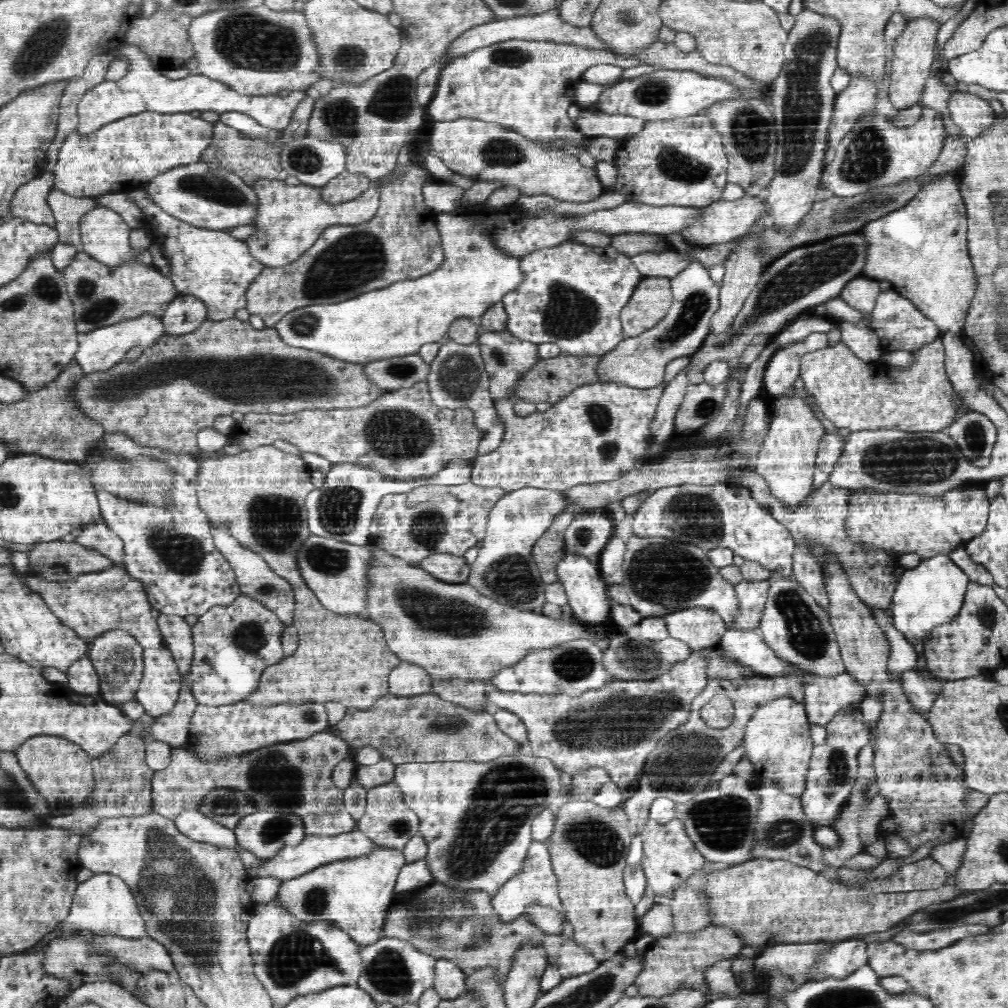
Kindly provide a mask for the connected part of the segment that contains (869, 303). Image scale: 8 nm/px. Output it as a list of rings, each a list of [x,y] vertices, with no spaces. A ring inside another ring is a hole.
[[[860,276],[850,280],[839,297],[852,308],[868,315],[876,306],[880,294],[880,282]]]

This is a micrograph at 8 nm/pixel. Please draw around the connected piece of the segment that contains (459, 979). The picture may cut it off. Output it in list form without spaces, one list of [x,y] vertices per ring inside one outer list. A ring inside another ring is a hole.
[[[436,960],[433,988],[442,997],[442,1000],[458,998],[466,988],[466,975],[454,961]]]

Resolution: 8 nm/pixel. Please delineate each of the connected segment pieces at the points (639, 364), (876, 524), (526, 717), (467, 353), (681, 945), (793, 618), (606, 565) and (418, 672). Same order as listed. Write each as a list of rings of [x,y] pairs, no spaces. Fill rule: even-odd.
[[[692,260],[690,265],[671,280],[673,304],[668,314],[651,330],[638,336],[625,337],[614,350],[600,357],[596,368],[600,384],[626,384],[631,388],[656,388],[663,382],[668,362],[676,357],[690,357],[711,332],[711,319],[719,309],[721,286],[710,278],[709,270]]]
[[[981,483],[961,485],[934,497],[855,490],[848,502],[846,530],[860,547],[886,551],[896,557],[914,553],[920,559],[929,559],[934,555],[946,555],[956,547],[964,549],[966,543],[982,535],[988,524],[989,506],[988,492]]]
[[[694,651],[686,660],[677,662],[668,672],[652,680],[614,679],[604,687],[586,691],[580,696],[502,692],[496,688],[492,692],[486,692],[486,700],[489,707],[506,708],[523,720],[527,727],[530,754],[538,758],[548,758],[558,769],[571,777],[590,768],[602,768],[610,775],[611,782],[624,790],[642,773],[646,760],[655,750],[657,743],[674,728],[686,724],[686,720],[690,718],[692,700],[707,685],[708,662],[709,659],[704,653]]]
[[[444,339],[440,342],[440,350],[430,364],[430,374],[428,374],[427,384],[432,402],[439,409],[458,409],[465,406],[473,409],[476,414],[477,428],[481,428],[484,435],[478,443],[477,454],[482,456],[500,446],[504,436],[504,423],[495,409],[494,401],[489,392],[489,374],[485,371],[478,343],[458,344],[452,339]]]
[[[708,925],[699,931],[670,934],[657,938],[652,946],[645,951],[645,966],[633,982],[642,996],[666,996],[675,989],[689,985],[689,988],[699,988],[705,984],[704,972],[710,966],[721,960],[738,955],[746,947],[741,936],[733,928]]]
[[[794,578],[770,582],[764,614],[757,629],[764,642],[782,662],[792,663],[799,670],[831,677],[844,673],[841,650],[828,611]]]
[[[615,535],[604,546],[597,565],[601,579],[606,584],[620,585],[623,581],[624,552],[626,552],[626,542]]]
[[[401,661],[390,672],[389,689],[393,695],[413,697],[432,693],[432,681],[425,668]]]

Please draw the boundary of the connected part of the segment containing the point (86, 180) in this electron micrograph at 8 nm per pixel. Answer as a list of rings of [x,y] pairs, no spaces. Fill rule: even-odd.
[[[142,111],[135,115],[124,116],[120,120],[108,122],[90,136],[82,136],[80,129],[66,134],[62,148],[58,152],[58,160],[54,166],[54,184],[56,189],[78,198],[97,197],[111,192],[128,192],[151,181],[154,176],[201,161],[202,152],[208,148],[212,140],[213,124],[191,113],[177,112],[162,114],[154,111]]]

